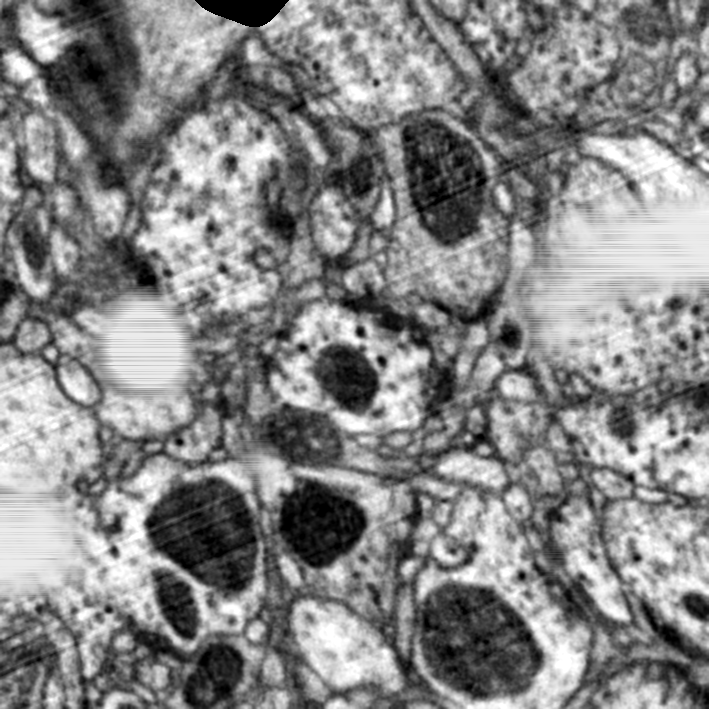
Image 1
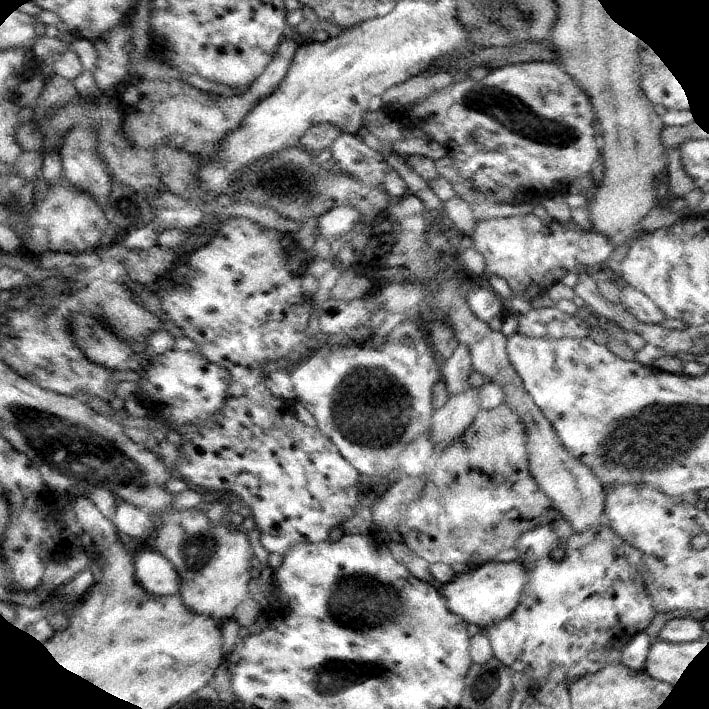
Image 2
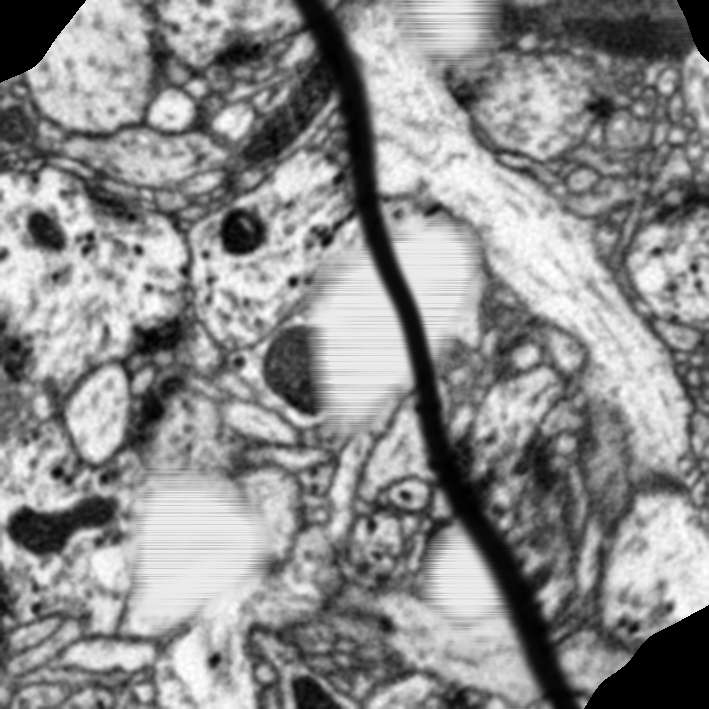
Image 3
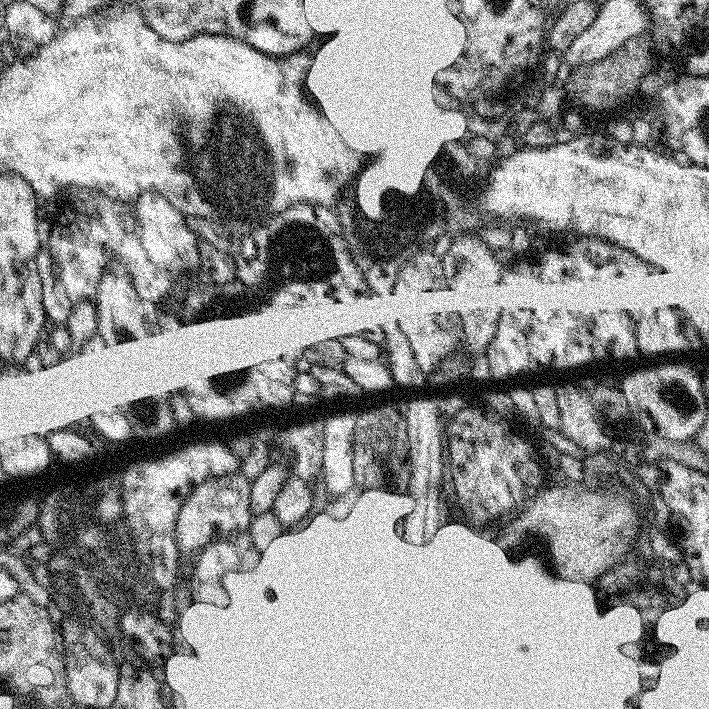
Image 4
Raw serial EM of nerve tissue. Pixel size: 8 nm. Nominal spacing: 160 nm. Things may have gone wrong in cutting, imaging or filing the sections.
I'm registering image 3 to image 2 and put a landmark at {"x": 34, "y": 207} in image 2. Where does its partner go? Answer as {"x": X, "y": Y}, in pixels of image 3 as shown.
{"x": 537, "y": 97}

